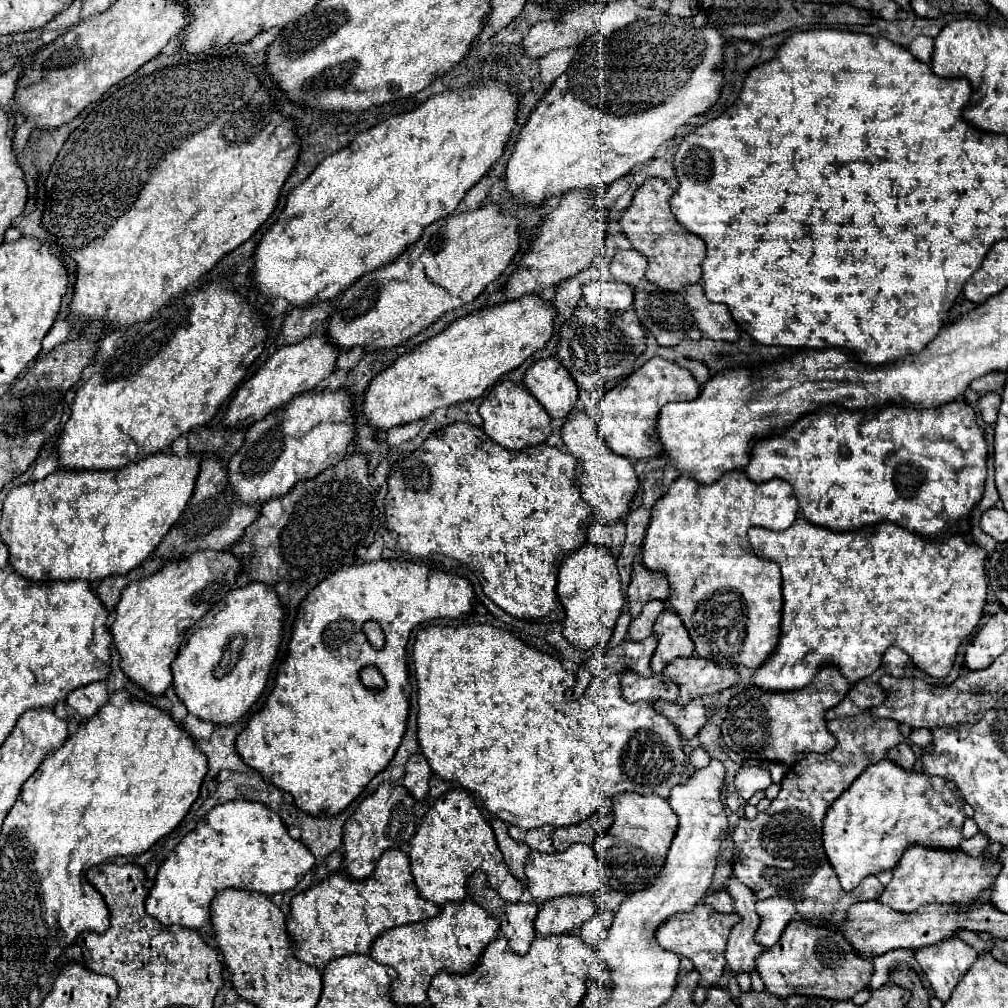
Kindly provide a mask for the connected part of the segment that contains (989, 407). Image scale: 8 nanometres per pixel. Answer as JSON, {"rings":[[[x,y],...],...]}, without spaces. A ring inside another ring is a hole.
{"rings":[[[986,393],[980,397],[980,415],[984,421],[988,421],[992,425],[992,421],[996,421],[998,415],[998,407],[1000,407],[1000,395],[998,393]]]}

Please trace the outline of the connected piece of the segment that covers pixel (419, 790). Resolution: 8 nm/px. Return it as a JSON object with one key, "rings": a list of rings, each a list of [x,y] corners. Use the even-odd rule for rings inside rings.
{"rings":[[[412,755],[408,759],[408,765],[406,765],[406,775],[402,779],[402,785],[408,789],[408,793],[412,793],[414,799],[424,799],[426,793],[428,793],[428,779],[432,775],[432,769],[426,761],[424,755]]]}

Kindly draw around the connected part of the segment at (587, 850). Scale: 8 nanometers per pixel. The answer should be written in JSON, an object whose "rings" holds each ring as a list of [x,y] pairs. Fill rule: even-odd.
{"rings":[[[584,843],[570,845],[566,851],[552,855],[532,851],[526,863],[526,877],[528,877],[528,891],[538,903],[564,895],[592,895],[608,885],[608,879],[604,877],[604,869],[600,869],[600,861],[594,849]]]}

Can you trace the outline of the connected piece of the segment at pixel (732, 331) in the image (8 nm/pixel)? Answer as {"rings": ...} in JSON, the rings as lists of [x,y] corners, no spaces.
{"rings":[[[696,283],[686,287],[686,303],[704,337],[714,341],[738,341],[738,323],[732,319],[728,307],[710,303],[704,297],[702,285]]]}

